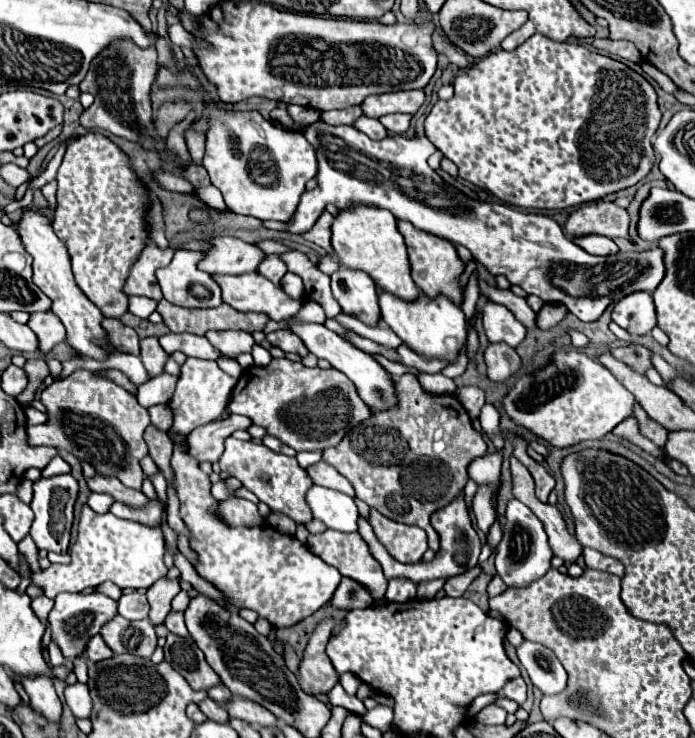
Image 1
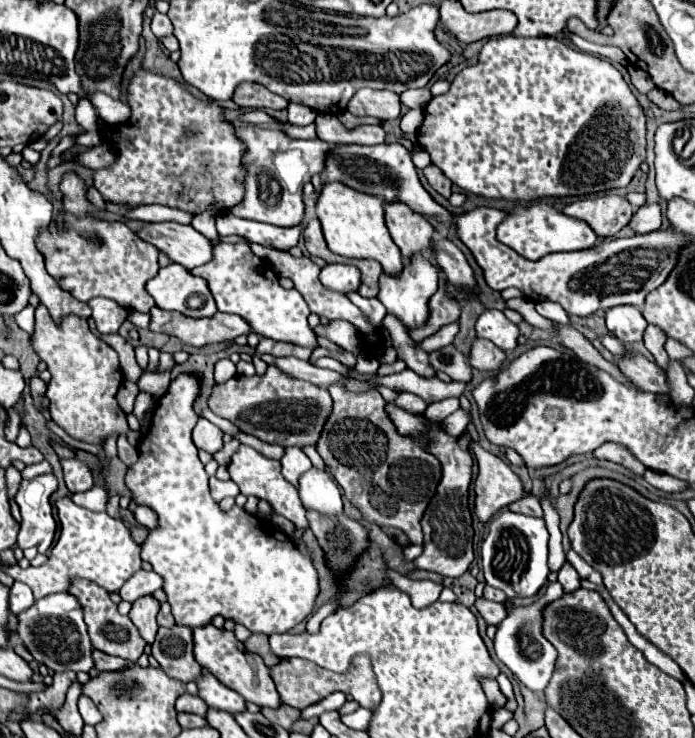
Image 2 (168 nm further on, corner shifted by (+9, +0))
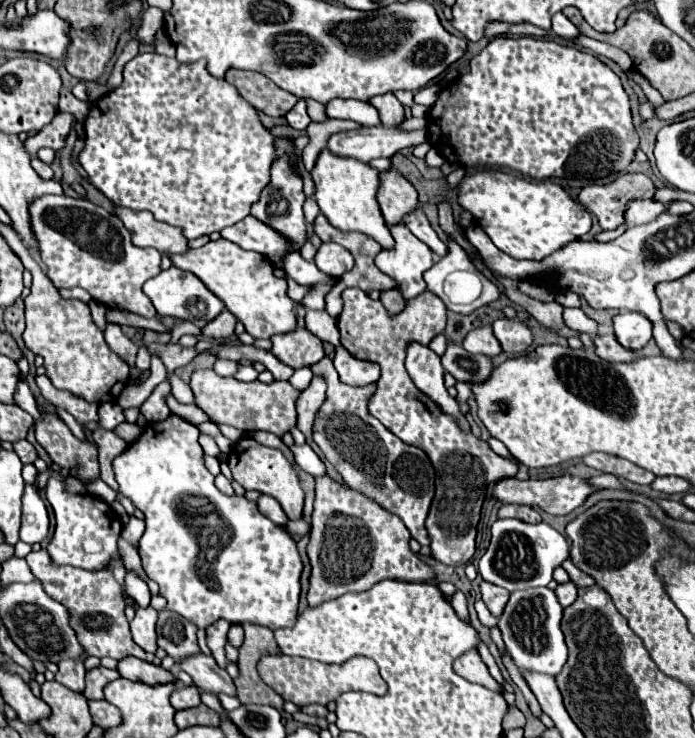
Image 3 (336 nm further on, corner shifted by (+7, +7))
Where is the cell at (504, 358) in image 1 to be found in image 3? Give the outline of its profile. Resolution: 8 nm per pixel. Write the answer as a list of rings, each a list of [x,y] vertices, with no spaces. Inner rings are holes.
[[[491,325],[477,327],[477,329],[469,331],[463,341],[463,347],[473,355],[487,355],[487,357],[495,357],[503,351],[499,341],[493,337]]]

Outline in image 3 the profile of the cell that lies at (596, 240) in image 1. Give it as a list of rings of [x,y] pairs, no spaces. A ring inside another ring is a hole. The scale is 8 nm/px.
[[[477,171],[461,181],[459,203],[481,223],[489,239],[515,259],[543,259],[591,229],[591,215],[551,181],[529,181],[503,171]]]

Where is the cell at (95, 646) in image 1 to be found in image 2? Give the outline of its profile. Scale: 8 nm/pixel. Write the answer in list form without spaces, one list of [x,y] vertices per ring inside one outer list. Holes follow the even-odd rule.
[[[93,650],[93,658],[95,658],[95,666],[99,672],[117,672],[117,670],[129,668],[127,660],[121,660],[117,656],[109,656],[109,654],[97,652],[97,650]]]

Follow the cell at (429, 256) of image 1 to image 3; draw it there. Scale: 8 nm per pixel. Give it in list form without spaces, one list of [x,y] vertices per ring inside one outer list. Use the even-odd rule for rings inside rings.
[[[395,169],[381,175],[381,187],[377,191],[377,201],[385,217],[385,223],[389,227],[403,223],[403,219],[409,213],[413,213],[415,207],[419,205],[415,187]]]

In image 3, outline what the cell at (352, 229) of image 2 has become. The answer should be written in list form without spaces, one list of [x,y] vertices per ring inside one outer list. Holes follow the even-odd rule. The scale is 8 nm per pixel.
[[[323,149],[311,171],[311,177],[315,181],[315,201],[333,227],[345,233],[349,231],[349,233],[363,233],[367,237],[373,237],[383,249],[391,249],[395,245],[389,227],[383,221],[381,209],[377,205],[379,173],[375,173],[375,169],[371,169],[367,163],[361,163],[357,159],[337,157],[327,149]]]

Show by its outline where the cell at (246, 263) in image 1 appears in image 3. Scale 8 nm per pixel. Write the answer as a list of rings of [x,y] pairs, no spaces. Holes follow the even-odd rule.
[[[117,207],[117,217],[133,233],[133,243],[139,247],[153,247],[159,253],[179,255],[189,251],[189,241],[183,237],[181,229],[175,229],[163,221],[157,221],[147,211],[133,211]]]

